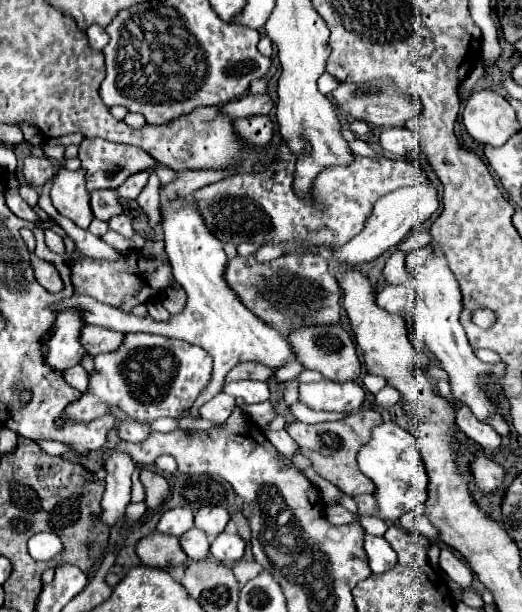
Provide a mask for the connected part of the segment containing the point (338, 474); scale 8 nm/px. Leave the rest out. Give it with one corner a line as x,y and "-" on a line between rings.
358,410
354,414
348,414
344,420
338,422
320,422
320,424
304,424
294,420
292,424
288,424
288,434
298,442
300,452
312,460
314,470
326,478
328,482
336,484
340,490
344,490
348,496
356,496
356,494
372,494
374,492
374,484
372,480
364,478
358,462
356,462
356,454
358,450
368,444
370,440
370,432
374,426
382,424
382,416
376,410

